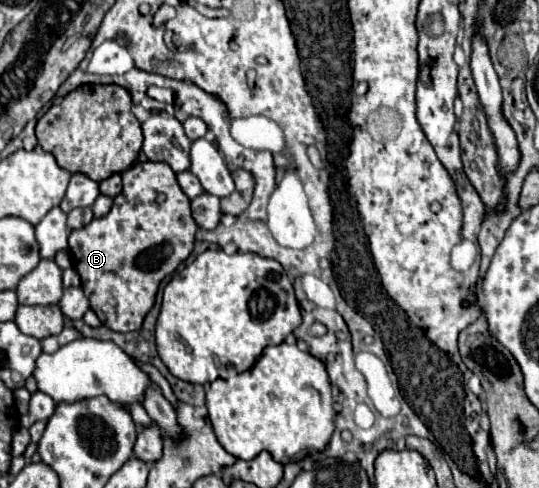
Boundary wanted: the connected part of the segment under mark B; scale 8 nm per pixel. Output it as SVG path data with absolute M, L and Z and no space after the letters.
M134 163L122 173L122 193L114 199L110 213L102 219L92 219L88 227L70 233L70 251L76 271L82 279L84 295L90 299L90 309L112 331L128 333L142 327L146 313L156 301L160 281L174 273L176 267L192 253L196 223L190 213L190 199L176 181L176 173L166 163Z

